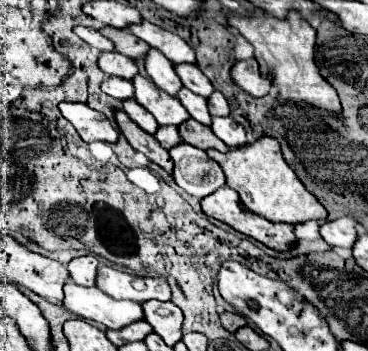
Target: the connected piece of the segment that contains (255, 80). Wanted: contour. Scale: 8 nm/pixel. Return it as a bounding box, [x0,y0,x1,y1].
[232,58,272,96]

